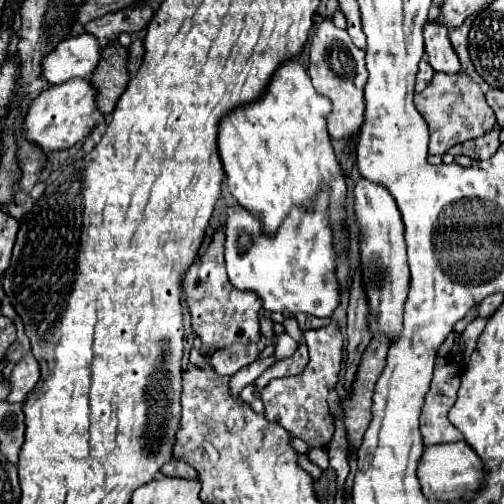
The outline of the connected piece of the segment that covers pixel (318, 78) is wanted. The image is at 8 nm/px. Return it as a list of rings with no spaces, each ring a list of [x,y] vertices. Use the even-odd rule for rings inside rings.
[[[324,20],[310,44],[310,68],[308,74],[318,94],[330,98],[334,110],[328,116],[328,134],[334,140],[350,142],[364,124],[364,86],[366,86],[366,62],[364,50],[356,48],[346,30],[338,30],[330,20]]]

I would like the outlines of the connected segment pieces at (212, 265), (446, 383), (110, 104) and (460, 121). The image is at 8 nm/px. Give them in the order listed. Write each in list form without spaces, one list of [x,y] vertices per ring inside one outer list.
[[[220,226],[212,238],[202,246],[202,254],[196,256],[192,266],[182,276],[182,290],[184,290],[184,302],[188,304],[190,316],[192,316],[192,330],[202,340],[204,346],[212,348],[226,348],[230,344],[242,342],[258,342],[260,340],[260,322],[258,312],[262,308],[260,296],[256,292],[248,290],[236,290],[226,276],[224,268],[224,226]]]
[[[436,358],[434,378],[420,416],[420,432],[426,446],[462,440],[462,434],[448,422],[448,412],[456,402],[460,376],[462,368],[454,360]]]
[[[118,42],[102,50],[102,60],[90,78],[90,82],[98,90],[96,102],[98,102],[98,110],[102,112],[102,116],[112,114],[118,98],[122,96],[122,92],[126,90],[130,82],[130,72],[126,64],[128,64],[126,48],[120,46]]]
[[[434,74],[432,82],[414,96],[418,112],[424,116],[430,130],[430,154],[444,154],[448,148],[466,140],[478,138],[496,124],[492,108],[486,104],[482,90],[466,74]]]

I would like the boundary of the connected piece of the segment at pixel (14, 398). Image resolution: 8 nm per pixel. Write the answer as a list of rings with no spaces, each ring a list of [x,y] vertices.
[[[26,354],[16,364],[16,368],[10,376],[12,392],[8,396],[8,402],[22,402],[26,398],[26,394],[38,384],[38,380],[40,380],[40,362],[32,354]]]

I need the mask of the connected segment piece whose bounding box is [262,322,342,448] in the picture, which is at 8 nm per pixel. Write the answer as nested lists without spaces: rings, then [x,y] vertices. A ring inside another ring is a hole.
[[[330,322],[324,328],[306,330],[304,332],[304,340],[306,340],[308,350],[310,350],[310,362],[308,362],[308,366],[304,368],[304,372],[300,376],[276,378],[276,380],[272,380],[266,386],[266,390],[262,390],[262,402],[264,402],[264,408],[266,408],[264,416],[270,422],[276,422],[282,428],[286,428],[292,436],[304,440],[308,446],[312,446],[312,448],[324,448],[330,442],[332,434],[334,434],[334,418],[330,414],[330,408],[328,408],[328,402],[326,400],[328,400],[328,394],[338,384],[340,362],[342,362],[342,334],[340,334],[336,322]]]

